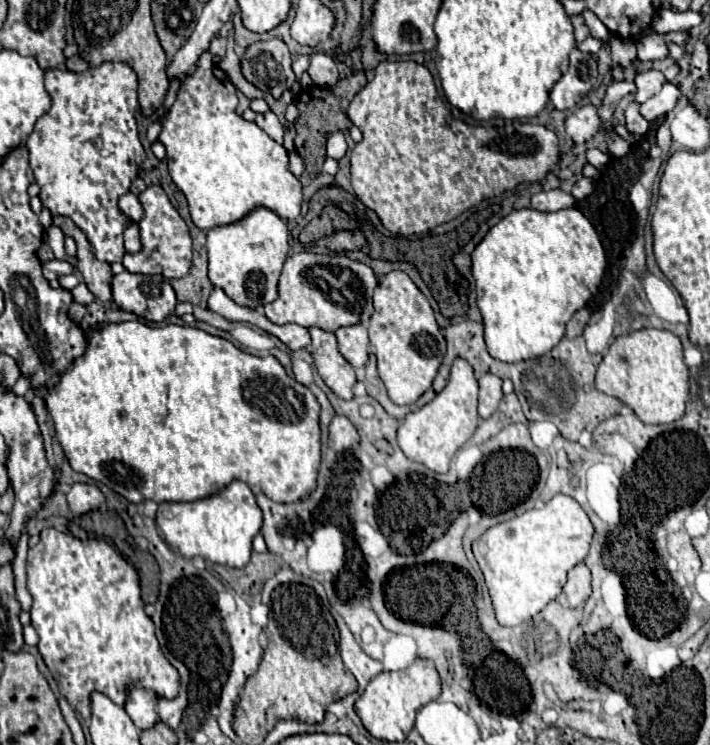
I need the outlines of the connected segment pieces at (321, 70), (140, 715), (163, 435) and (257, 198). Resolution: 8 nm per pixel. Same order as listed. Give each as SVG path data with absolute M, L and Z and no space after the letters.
M313 53L311 55L311 67L309 67L307 73L311 75L313 83L327 85L329 89L335 89L335 85L339 81L335 61L333 61L333 57L329 57L325 53Z
M139 687L129 691L125 701L125 711L137 729L149 729L159 721L159 715L155 709L155 695Z
M141 321L93 325L87 335L85 353L81 357L77 357L73 369L65 371L59 377L59 383L47 391L45 409L55 425L55 437L59 441L59 445L63 447L63 453L69 459L73 471L85 473L87 477L105 483L109 489L123 495L131 503L143 503L145 499L153 499L155 503L197 501L201 497L207 497L207 495L219 491L221 487L225 487L233 479L245 481L251 487L253 485L261 487L261 491L277 503L299 501L315 489L315 479L317 479L317 469L319 469L319 459L321 459L319 403L317 403L315 395L305 385L297 383L293 377L289 377L273 355L267 355L267 357L249 355L249 353L241 351L239 347L235 347L231 341L225 341L221 337L213 337L197 327L189 327L189 325L149 327Z
M203 51L197 59L195 71L189 73L179 89L179 95L171 109L159 117L161 133L159 141L167 149L167 165L173 183L183 191L189 203L193 223L207 231L217 225L227 225L245 217L251 209L263 205L273 209L283 219L295 219L301 211L301 183L289 171L289 157L283 145L275 143L263 129L255 123L245 121L235 113L237 107L237 89L233 87L231 79L211 61L211 53Z

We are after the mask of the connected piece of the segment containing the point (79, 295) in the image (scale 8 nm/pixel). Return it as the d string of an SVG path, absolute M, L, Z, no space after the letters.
M79 283L75 289L71 290L71 295L73 295L73 299L75 299L77 303L81 303L81 305L89 305L89 303L95 299L93 293L87 289L85 283Z

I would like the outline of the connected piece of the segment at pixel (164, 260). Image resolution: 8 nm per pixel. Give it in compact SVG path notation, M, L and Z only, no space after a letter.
M149 185L143 193L139 193L139 201L143 205L143 219L139 221L141 229L141 251L139 253L125 253L123 267L129 273L143 273L143 275L163 275L165 279L183 277L191 269L191 235L189 227L181 219L181 215L169 203L161 185Z

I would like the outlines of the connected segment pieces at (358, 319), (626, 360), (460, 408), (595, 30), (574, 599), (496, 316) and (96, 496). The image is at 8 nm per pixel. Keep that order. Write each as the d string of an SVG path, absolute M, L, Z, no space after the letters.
M307 253L307 279L301 263L301 271L297 267L297 259L287 259L279 283L279 297L273 303L267 303L265 315L275 325L297 323L303 327L321 327L325 331L337 331L345 325L363 323L369 325L373 315L373 289L377 287L377 277L365 263L349 259L345 253L331 255L315 255Z
M639 329L629 335L619 335L597 369L595 385L599 391L629 405L643 423L659 425L679 419L689 397L689 371L683 363L679 337L659 329Z
M457 357L451 365L449 379L443 391L439 391L435 399L423 405L421 409L409 413L403 425L399 427L397 441L403 453L413 461L423 463L427 469L435 473L447 473L451 457L459 447L463 447L471 439L471 435L479 425L477 391L479 391L479 383L477 383L475 371L471 369L467 359Z
M585 9L581 15L585 17L585 23L587 23L587 27L591 29L591 35L593 35L593 37L603 37L603 35L607 33L607 29L605 29L603 23L595 17L595 13L591 13L591 11Z
M579 563L571 569L567 575L567 583L561 591L561 599L567 601L567 605L579 605L591 595L591 575L585 563Z
M513 209L509 215L505 215L497 225L493 225L487 235L483 237L483 241L479 241L479 245L473 249L471 253L471 273L475 277L475 287L477 287L477 307L483 315L483 325L485 325L485 343L487 343L487 349L489 353L499 359L499 361L505 361L505 363L517 363L517 361L525 361L525 359L533 359L533 357L539 357L547 351L551 351L559 341L561 337L565 335L565 323L571 319L571 315L585 307L587 301L591 299L591 291L597 289L597 285L601 283L601 277L605 273L605 267L607 267L607 259L605 259L605 251L603 251L603 245L599 241L599 235L595 231L595 227L589 223L589 219L577 211L577 209L561 209L561 211L555 211L555 213L543 213L543 211L535 211L535 209Z
M75 483L71 487L71 491L67 493L67 503L69 503L69 509L73 511L73 515L81 515L87 511L95 511L101 503L105 503L105 497L97 485Z

